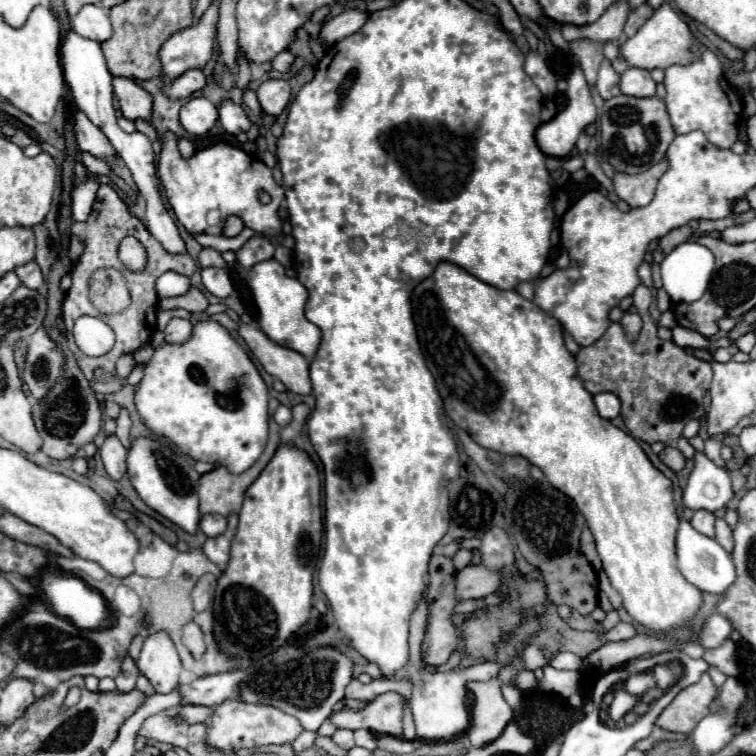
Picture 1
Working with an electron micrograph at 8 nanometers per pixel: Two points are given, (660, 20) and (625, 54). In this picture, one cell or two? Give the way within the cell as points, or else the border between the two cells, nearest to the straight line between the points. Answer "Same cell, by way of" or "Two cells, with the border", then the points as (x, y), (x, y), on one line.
Same cell, by way of (648, 42)

